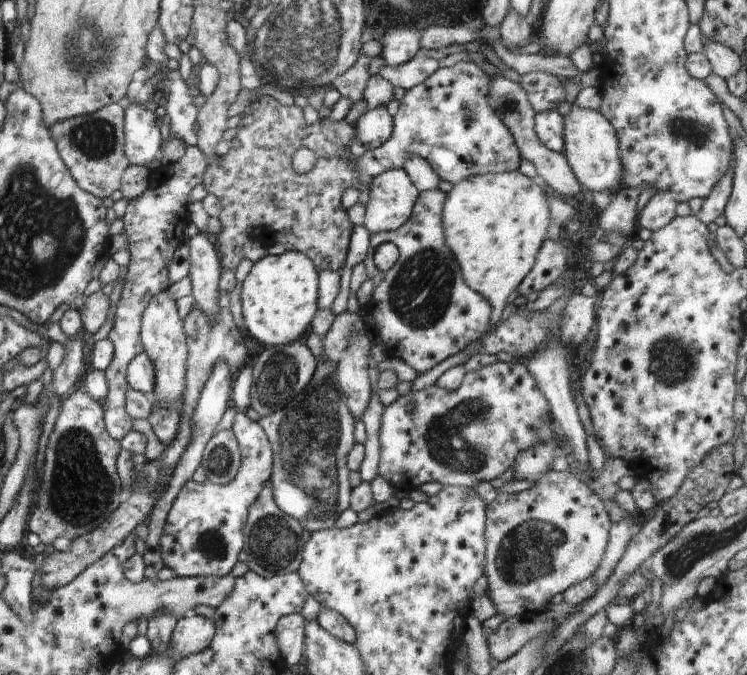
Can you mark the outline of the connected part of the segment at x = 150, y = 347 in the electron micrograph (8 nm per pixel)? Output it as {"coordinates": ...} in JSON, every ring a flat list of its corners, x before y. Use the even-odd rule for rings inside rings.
{"coordinates":[[166,290,150,298,146,310,142,312,140,339,144,353,153,363,156,374,154,384,155,401,172,406,183,397,185,390,185,373,187,368,187,343,184,333,184,320,178,315,176,299,170,298]]}

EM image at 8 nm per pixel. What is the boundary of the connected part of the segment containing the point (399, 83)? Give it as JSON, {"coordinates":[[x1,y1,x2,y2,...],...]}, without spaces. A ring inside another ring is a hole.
{"coordinates":[[421,52,400,66,389,66,384,62,377,75,390,82,392,87,400,87,408,91,420,82,424,82,428,76,432,76,438,68,440,64,436,58,429,58,427,53]]}

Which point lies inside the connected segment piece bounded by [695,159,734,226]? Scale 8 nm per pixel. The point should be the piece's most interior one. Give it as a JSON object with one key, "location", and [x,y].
{"location":[714,205]}

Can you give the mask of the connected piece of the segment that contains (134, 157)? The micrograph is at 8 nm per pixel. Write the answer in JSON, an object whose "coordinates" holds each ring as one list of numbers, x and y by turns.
{"coordinates":[[130,104,126,108,123,132,129,164,148,167,160,157,164,140,156,120,154,112,146,110,140,104]]}

